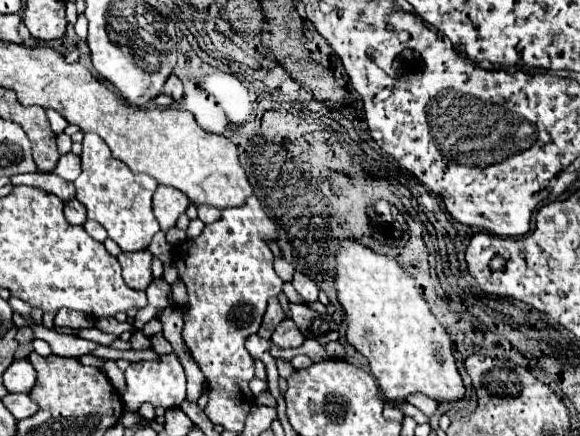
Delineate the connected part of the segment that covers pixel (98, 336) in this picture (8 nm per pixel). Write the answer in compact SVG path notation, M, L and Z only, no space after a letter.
M93 327L93 329L79 329L79 331L81 331L79 335L81 335L83 339L91 339L91 341L95 341L95 343L99 343L99 345L107 345L107 347L109 347L109 345L113 345L113 343L119 339L117 335L103 333L103 331L95 329L95 327Z

